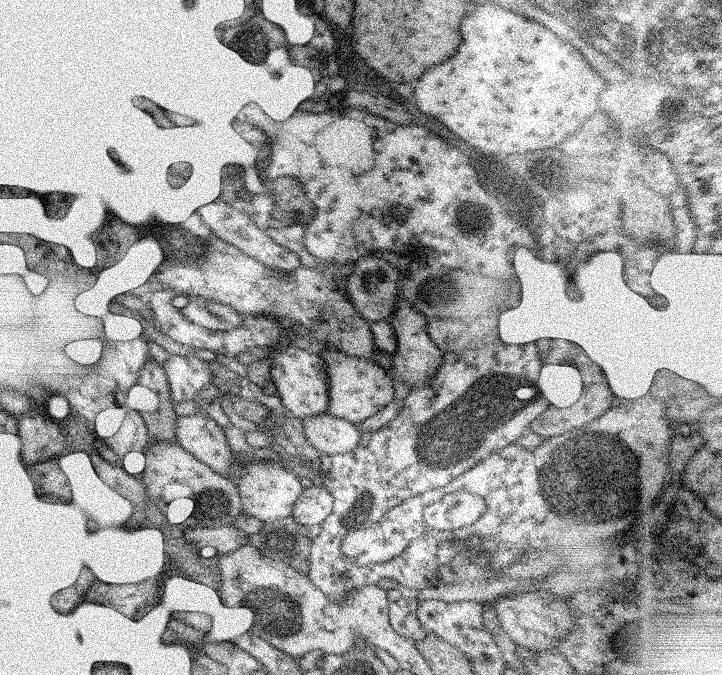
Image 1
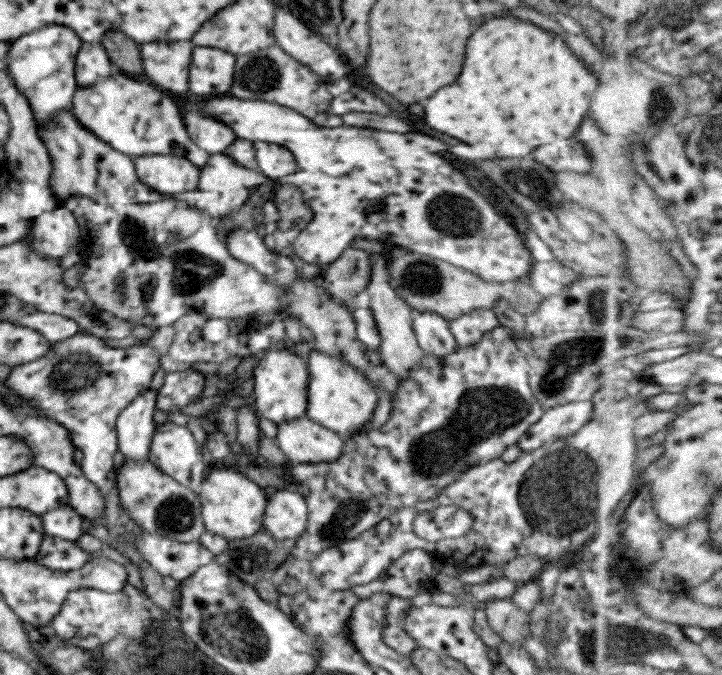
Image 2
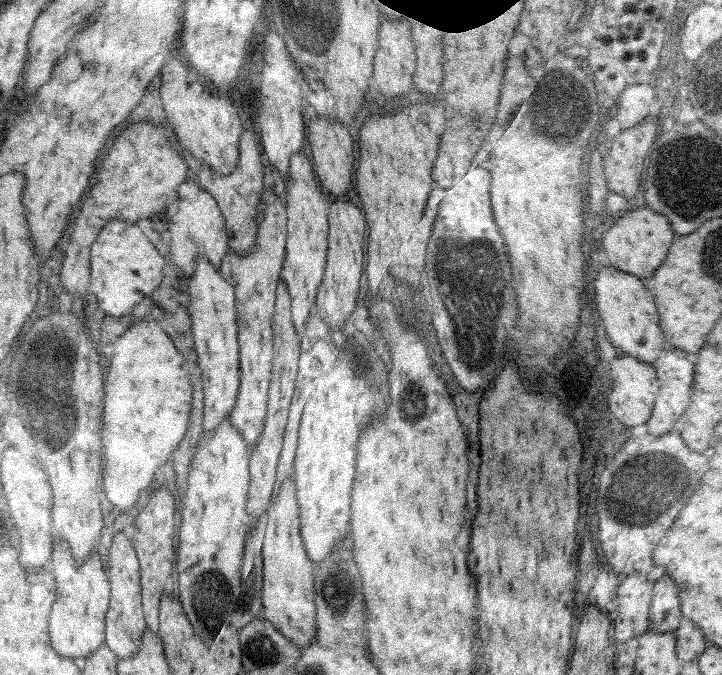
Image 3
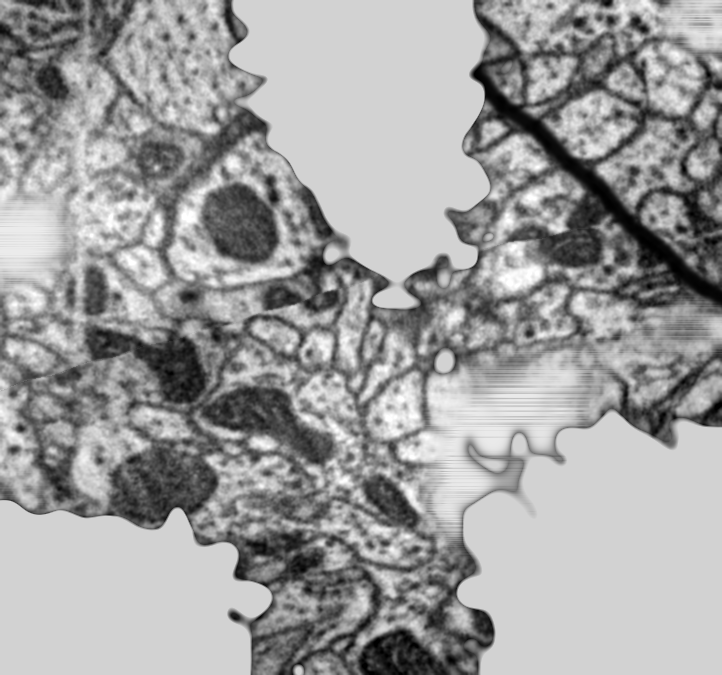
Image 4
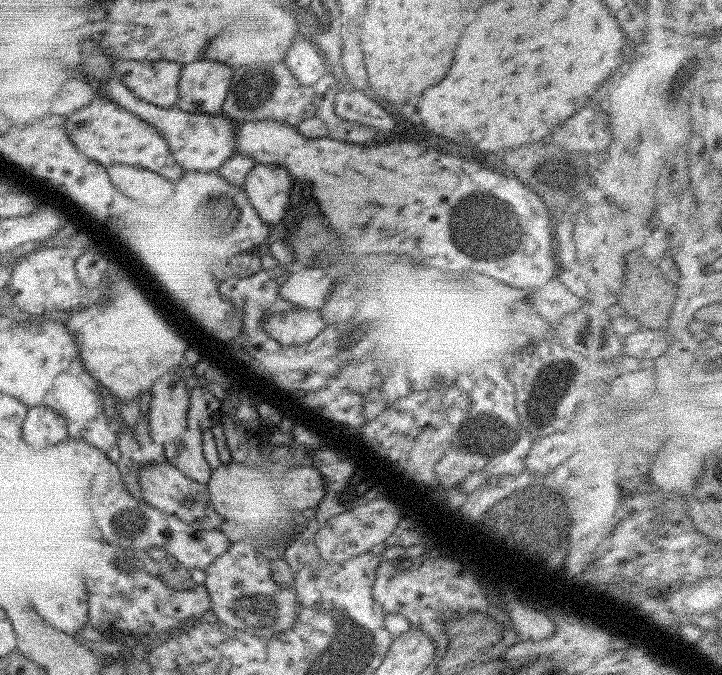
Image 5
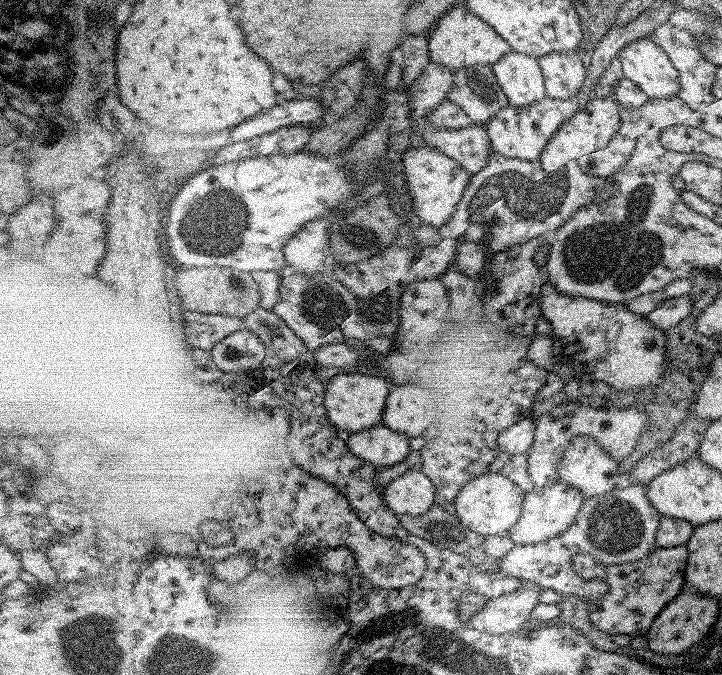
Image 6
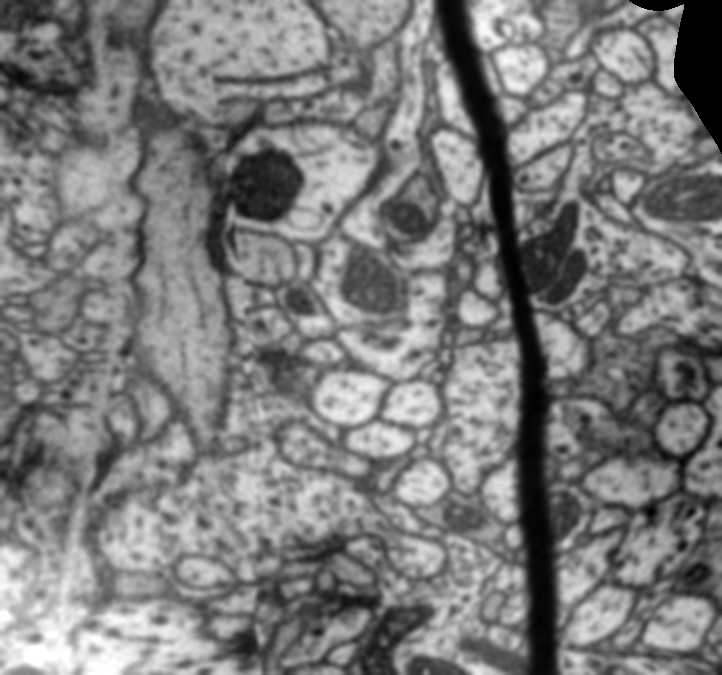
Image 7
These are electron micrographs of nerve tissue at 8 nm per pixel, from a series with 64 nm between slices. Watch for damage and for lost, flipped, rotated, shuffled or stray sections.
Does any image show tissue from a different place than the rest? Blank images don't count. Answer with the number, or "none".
3

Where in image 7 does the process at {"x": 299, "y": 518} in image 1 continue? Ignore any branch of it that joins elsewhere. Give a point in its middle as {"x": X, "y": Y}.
{"x": 425, "y": 484}

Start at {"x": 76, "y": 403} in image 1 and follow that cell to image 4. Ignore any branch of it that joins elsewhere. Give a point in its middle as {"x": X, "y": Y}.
{"x": 659, "y": 348}

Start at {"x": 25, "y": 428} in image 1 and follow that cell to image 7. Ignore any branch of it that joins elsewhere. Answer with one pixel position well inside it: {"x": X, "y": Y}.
{"x": 685, "y": 425}

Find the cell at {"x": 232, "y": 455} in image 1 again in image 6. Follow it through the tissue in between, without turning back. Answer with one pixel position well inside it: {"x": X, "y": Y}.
{"x": 621, "y": 430}

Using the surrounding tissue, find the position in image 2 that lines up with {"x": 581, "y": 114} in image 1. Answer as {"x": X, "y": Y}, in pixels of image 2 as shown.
{"x": 578, "y": 116}

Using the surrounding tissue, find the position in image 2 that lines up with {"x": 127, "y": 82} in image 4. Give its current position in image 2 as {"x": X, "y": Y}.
{"x": 578, "y": 114}

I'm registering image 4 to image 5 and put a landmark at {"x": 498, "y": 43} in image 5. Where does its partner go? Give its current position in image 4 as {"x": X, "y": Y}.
{"x": 195, "y": 14}

